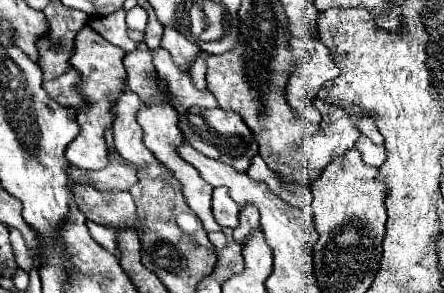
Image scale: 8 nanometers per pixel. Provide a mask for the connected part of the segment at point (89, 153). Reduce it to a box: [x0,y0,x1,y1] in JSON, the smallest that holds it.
[66,26,124,170]

